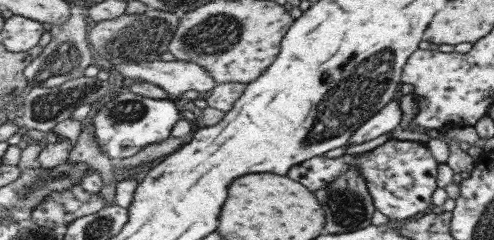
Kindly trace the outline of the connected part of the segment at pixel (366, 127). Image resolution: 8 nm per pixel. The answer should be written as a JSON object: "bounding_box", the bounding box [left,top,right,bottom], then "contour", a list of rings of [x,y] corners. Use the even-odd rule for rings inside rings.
{"bounding_box":[348,94,401,144],"contour":[[[400,94],[393,96],[391,101],[387,102],[383,108],[379,109],[371,118],[367,119],[357,130],[354,130],[351,137],[348,138],[349,144],[361,144],[367,140],[373,140],[381,134],[394,130],[401,120],[401,110],[399,109]]]}

